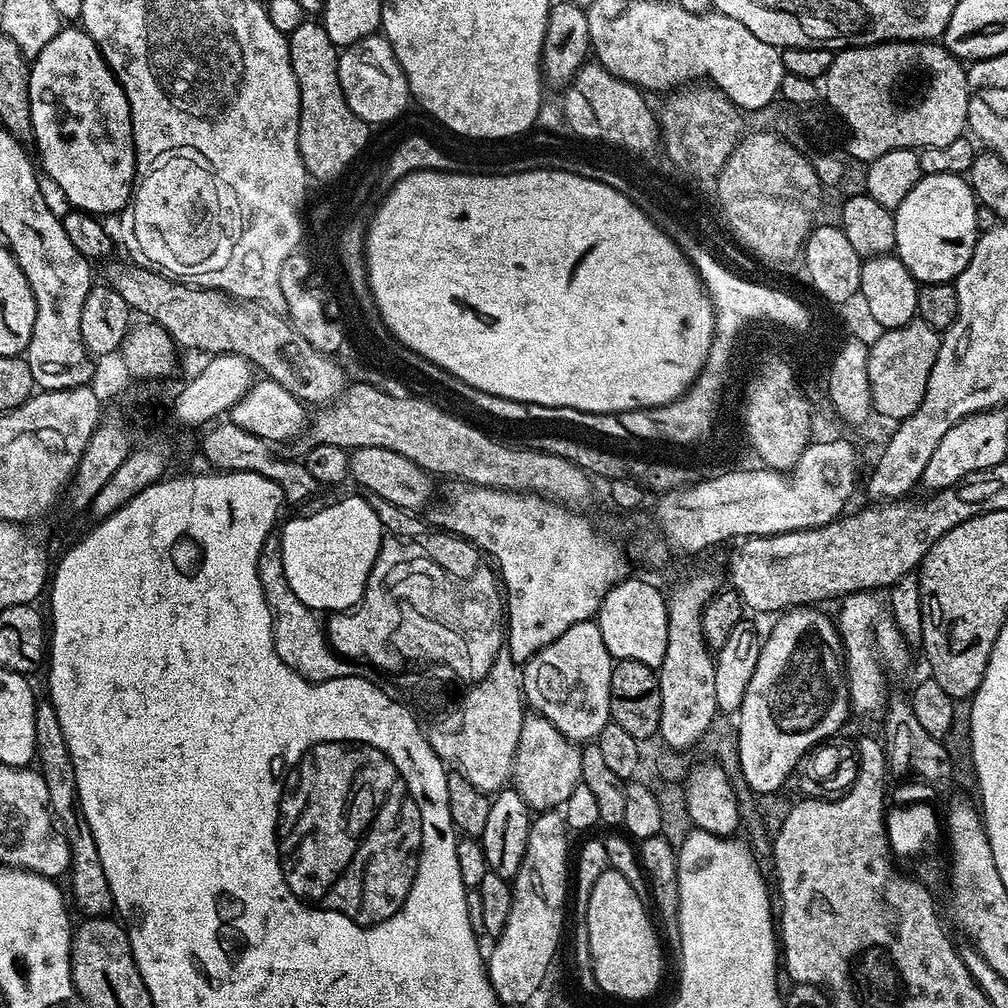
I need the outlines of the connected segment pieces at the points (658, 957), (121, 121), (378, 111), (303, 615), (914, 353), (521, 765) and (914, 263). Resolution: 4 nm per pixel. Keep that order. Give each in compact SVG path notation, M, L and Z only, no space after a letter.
M609 867L598 877L598 882L594 882L590 902L582 909L590 934L590 958L599 991L620 1000L646 999L659 986L660 975L664 972L660 940L644 909L644 899L618 870Z
M64 26L57 36L50 38L41 52L31 61L29 70L31 139L36 140L35 151L43 175L60 187L73 209L91 212L97 218L108 218L111 212L129 207L132 185L136 182L136 147L130 122L130 102L108 69L104 55L88 33L80 26Z
M383 34L367 36L358 42L349 44L339 53L338 82L342 86L342 94L364 123L369 126L388 124L396 120L410 105L408 79L394 54L392 44Z
M273 530L263 543L258 560L259 580L262 582L263 596L266 598L267 608L270 610L272 633L278 656L291 669L296 670L300 676L304 676L312 683L332 681L334 678L346 676L371 677L374 672L371 665L362 664L359 660L349 660L333 650L322 622L317 619L319 618L317 613L292 592L284 572L280 538L281 533Z
M914 318L901 328L889 328L868 349L870 394L872 406L877 413L889 416L892 422L899 422L914 414L926 398L926 382L930 382L930 370L934 370L934 358L938 358L941 333L922 319Z
M535 714L525 715L522 734L518 736L510 784L518 794L522 794L533 813L559 809L566 798L570 798L574 786L581 784L580 749L579 743L567 740L546 718Z
M930 174L921 175L920 180L902 198L902 202L894 210L896 225L896 246L894 255L903 262L906 270L921 285L926 284L952 284L956 277L966 270L966 262L970 262L970 254L974 254L976 245L976 208L978 201L968 185L964 176L954 174Z

